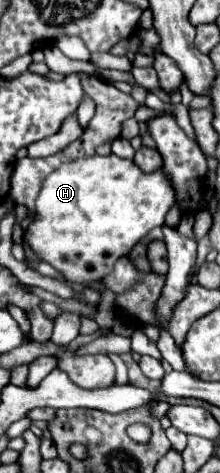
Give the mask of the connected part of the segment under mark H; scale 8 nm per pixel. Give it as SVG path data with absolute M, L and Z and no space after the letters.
M92 155L60 165L42 181L40 195L36 199L24 243L42 261L50 263L66 281L82 285L100 285L100 281L114 269L114 263L128 255L130 249L154 227L164 225L164 217L176 201L174 187L166 179L164 171L144 175L134 161L120 159L116 155Z

